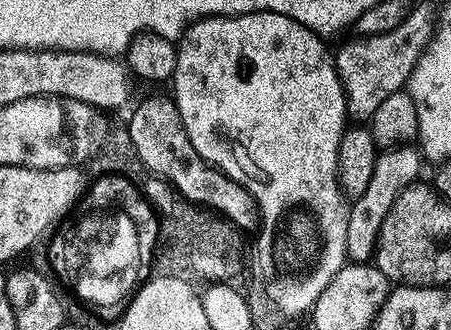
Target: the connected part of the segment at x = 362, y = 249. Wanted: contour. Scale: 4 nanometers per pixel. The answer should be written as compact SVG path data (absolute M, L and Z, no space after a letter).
M414 145L396 146L393 150L383 150L375 159L373 176L365 192L350 203L347 211L347 231L345 232L345 248L348 259L355 264L367 264L374 259L379 244L379 233L385 216L389 216L389 208L397 200L397 196L406 186L420 177L419 162L421 154Z

